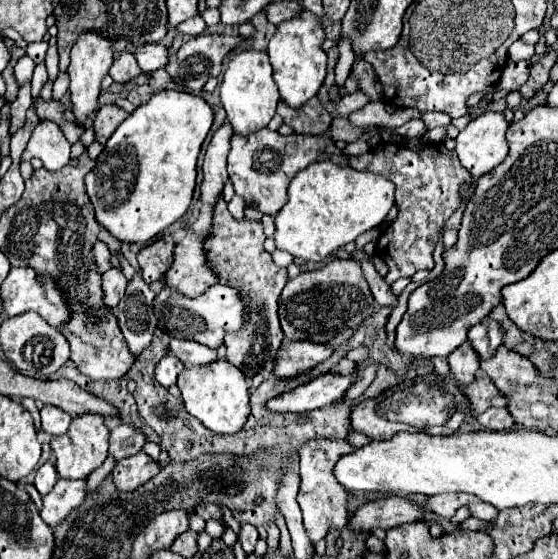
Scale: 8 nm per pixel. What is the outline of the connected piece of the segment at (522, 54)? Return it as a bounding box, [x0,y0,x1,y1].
[509,40,535,62]

